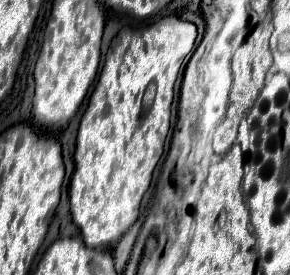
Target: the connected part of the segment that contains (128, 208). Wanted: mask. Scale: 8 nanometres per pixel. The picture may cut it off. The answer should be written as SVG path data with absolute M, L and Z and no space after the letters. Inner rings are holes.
M166 16L156 20L143 29L122 29L110 42L104 68L90 96L88 108L80 120L76 152L74 152L74 176L70 182L70 214L72 222L80 228L82 238L88 248L108 246L116 238L120 238L136 220L138 208L144 192L150 186L152 172L164 152L164 140L170 128L170 104L174 96L174 80L184 58L192 52L196 40L196 26L192 22L180 20L176 16ZM150 82L156 82L158 92L152 108L142 114L140 100Z

